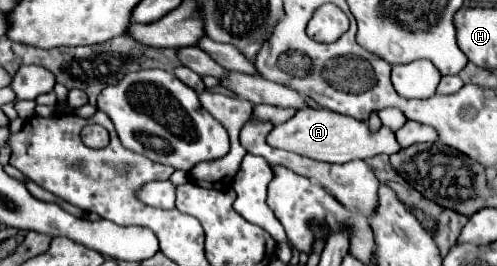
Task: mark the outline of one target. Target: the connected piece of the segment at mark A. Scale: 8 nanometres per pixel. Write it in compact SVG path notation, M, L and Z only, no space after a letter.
M311 107L297 111L293 119L273 127L273 131L269 133L269 145L285 151L293 151L317 161L329 161L329 163L347 163L351 159L367 159L379 153L391 155L401 149L393 131L387 127L381 127L379 131L371 133L367 123L363 121L357 121L353 117L347 117L329 109L311 109Z

